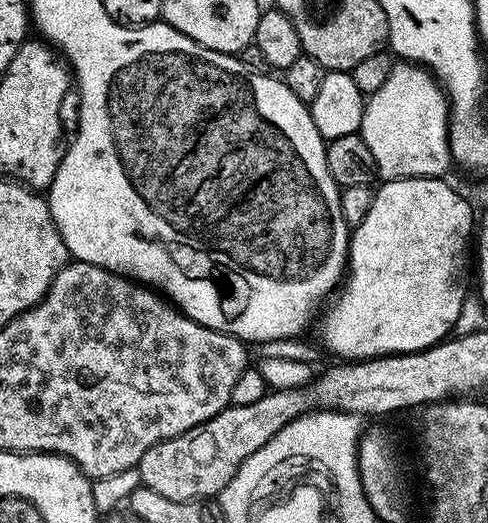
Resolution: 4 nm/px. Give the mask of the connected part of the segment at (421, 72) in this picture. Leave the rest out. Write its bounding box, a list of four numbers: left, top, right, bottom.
[358,61,450,180]

